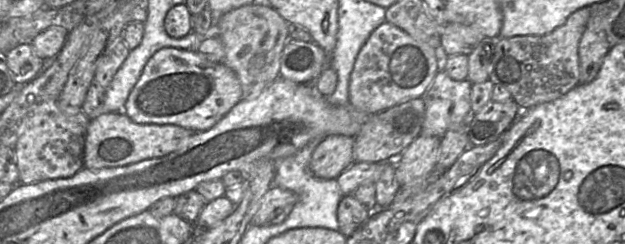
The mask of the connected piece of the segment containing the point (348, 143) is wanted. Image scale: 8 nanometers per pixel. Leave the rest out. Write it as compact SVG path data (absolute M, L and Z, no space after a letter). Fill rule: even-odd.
M329 135L314 149L310 170L318 178L336 179L354 162L354 137Z

